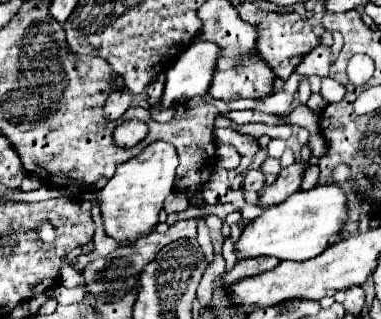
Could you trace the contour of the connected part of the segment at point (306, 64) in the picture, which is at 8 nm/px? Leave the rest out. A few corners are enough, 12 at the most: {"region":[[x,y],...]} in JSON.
{"region":[[317,45],[295,67],[299,75],[325,77],[331,49]]}

